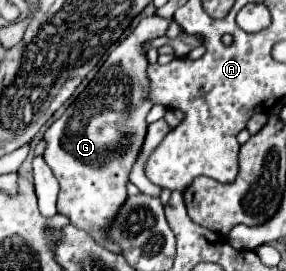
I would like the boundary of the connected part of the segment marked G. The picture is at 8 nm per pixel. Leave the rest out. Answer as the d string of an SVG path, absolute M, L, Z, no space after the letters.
M160 16L142 18L136 30L110 52L98 74L74 104L68 106L44 134L44 140L48 142L44 160L60 184L56 202L58 212L68 216L72 226L84 230L96 244L114 254L122 254L122 248L108 238L108 230L128 198L128 174L142 150L148 132L146 114L152 108L150 78L146 74L148 60L140 46L150 38L164 36L170 22L170 18Z

